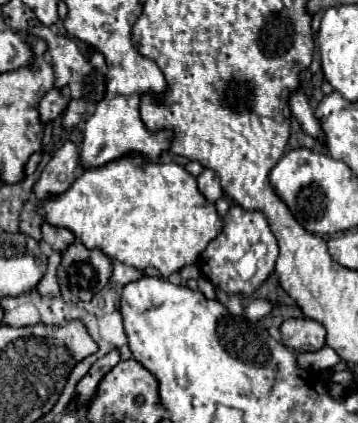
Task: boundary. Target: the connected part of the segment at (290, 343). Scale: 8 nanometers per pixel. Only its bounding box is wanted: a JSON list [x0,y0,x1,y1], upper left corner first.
[280,319,326,353]

